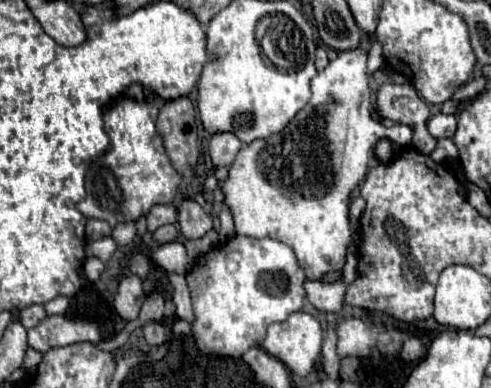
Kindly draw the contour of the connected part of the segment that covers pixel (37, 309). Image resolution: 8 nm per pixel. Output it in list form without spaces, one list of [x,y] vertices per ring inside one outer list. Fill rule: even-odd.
[[[35,304],[35,306],[29,306],[29,308],[21,310],[21,318],[19,318],[19,322],[29,330],[29,328],[35,328],[43,318],[47,318],[45,308],[39,306],[39,304]]]

